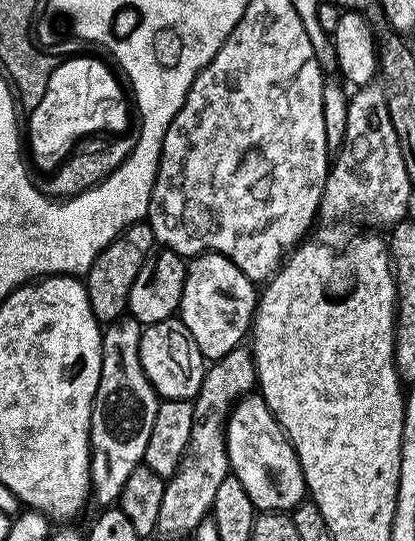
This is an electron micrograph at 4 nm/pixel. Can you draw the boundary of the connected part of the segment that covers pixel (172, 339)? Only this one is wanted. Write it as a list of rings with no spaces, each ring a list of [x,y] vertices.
[[[179,317],[167,318],[158,324],[141,329],[140,359],[150,384],[161,399],[192,400],[202,388],[206,359],[202,356],[198,344],[194,344],[194,336],[190,336],[190,332]]]

